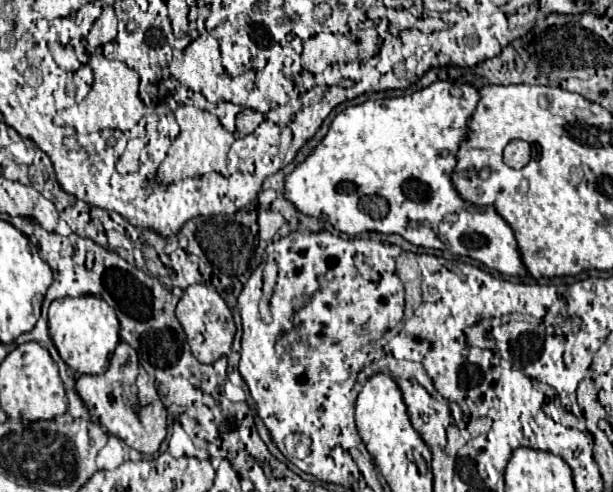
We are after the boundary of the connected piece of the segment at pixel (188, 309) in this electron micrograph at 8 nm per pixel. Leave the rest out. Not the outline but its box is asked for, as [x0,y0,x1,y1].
[176,284,236,364]

